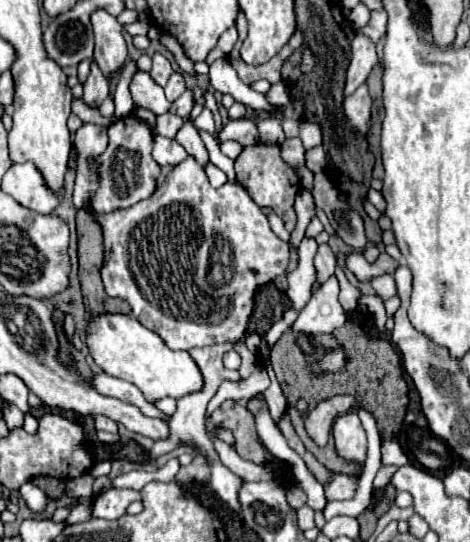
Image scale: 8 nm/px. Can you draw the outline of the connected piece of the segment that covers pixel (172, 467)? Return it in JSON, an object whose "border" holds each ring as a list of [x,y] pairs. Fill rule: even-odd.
{"border":[[[173,457],[173,459],[169,459],[169,463],[165,463],[161,469],[157,469],[155,473],[151,473],[151,479],[169,483],[169,481],[175,479],[177,471],[179,471],[179,461],[177,461],[177,457]]]}

